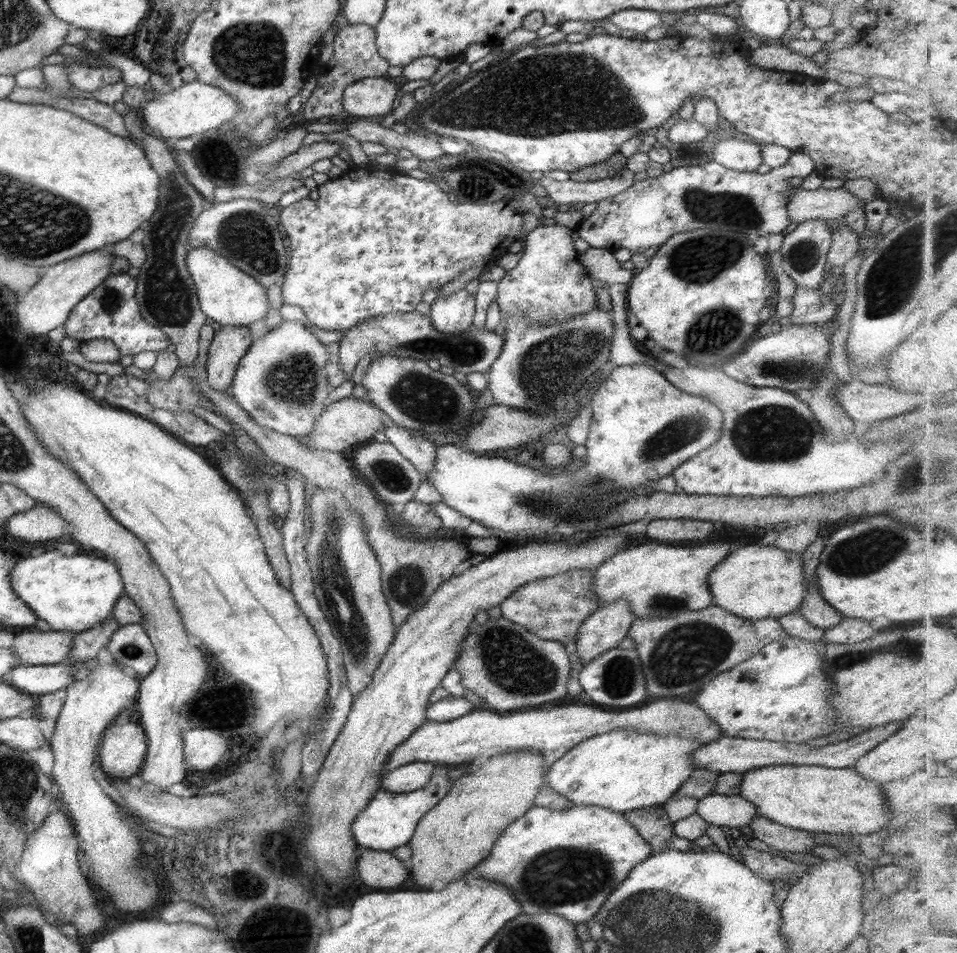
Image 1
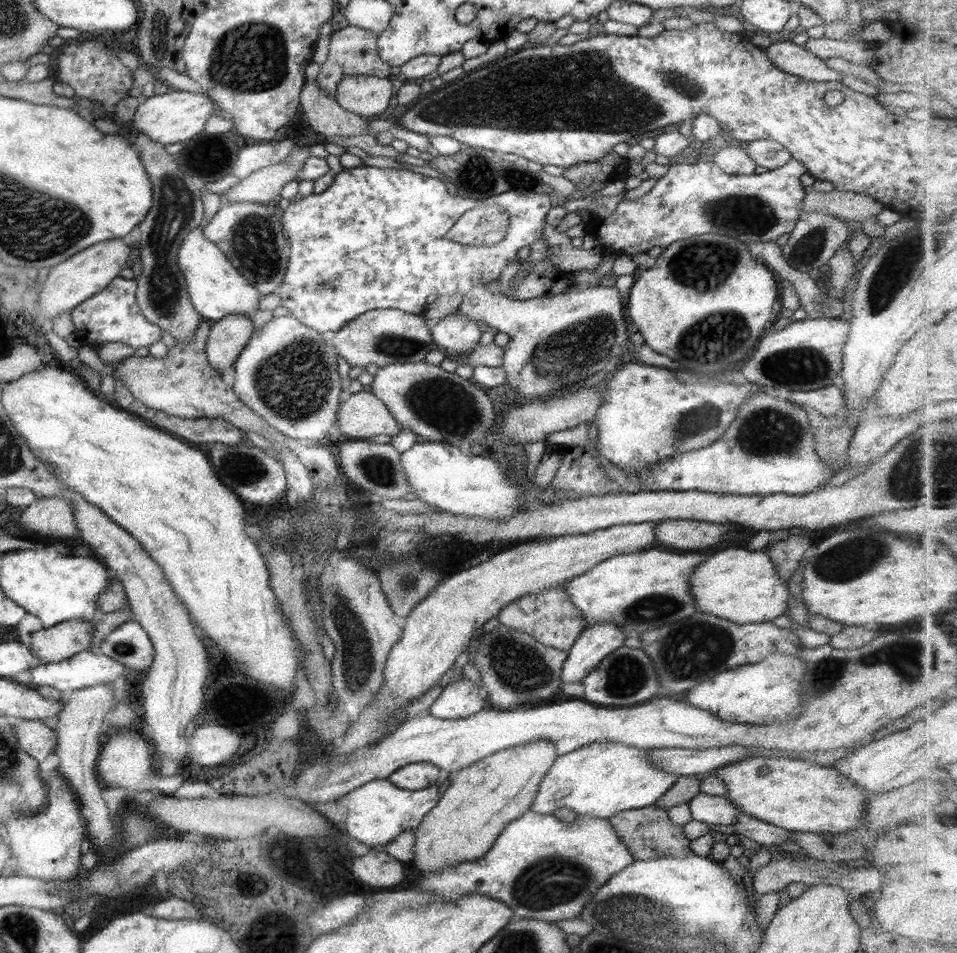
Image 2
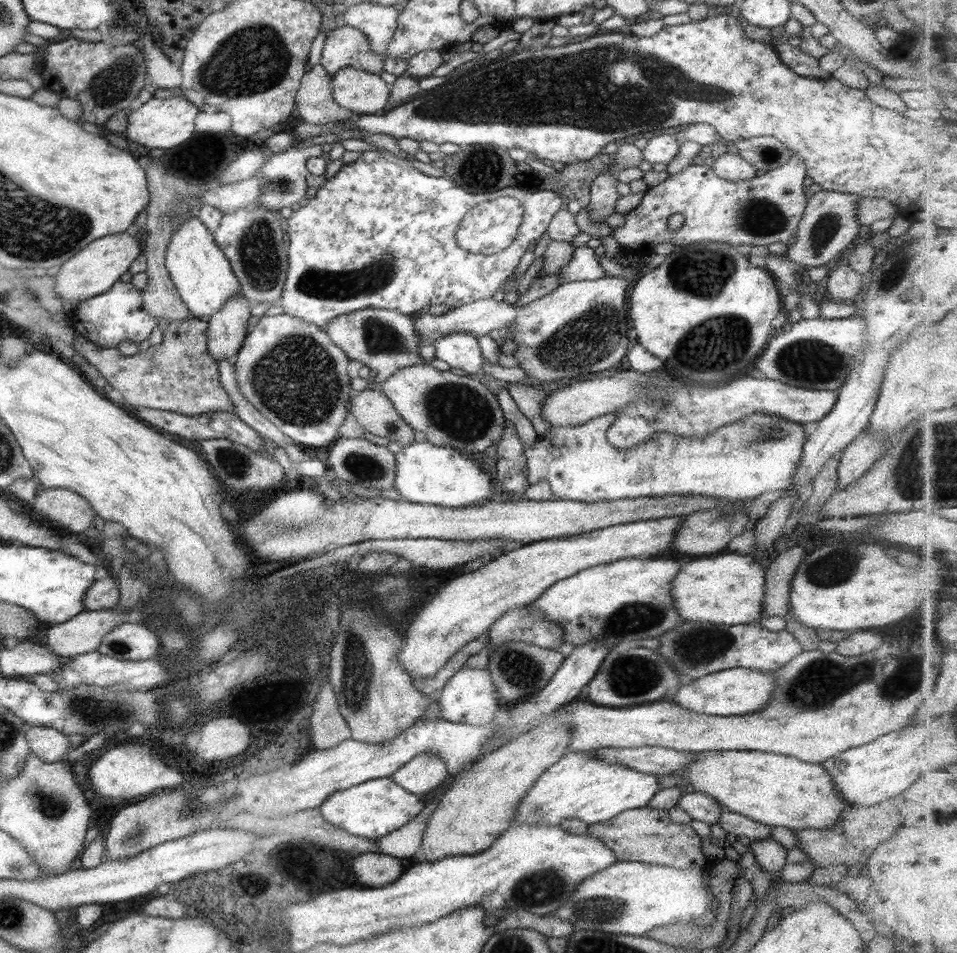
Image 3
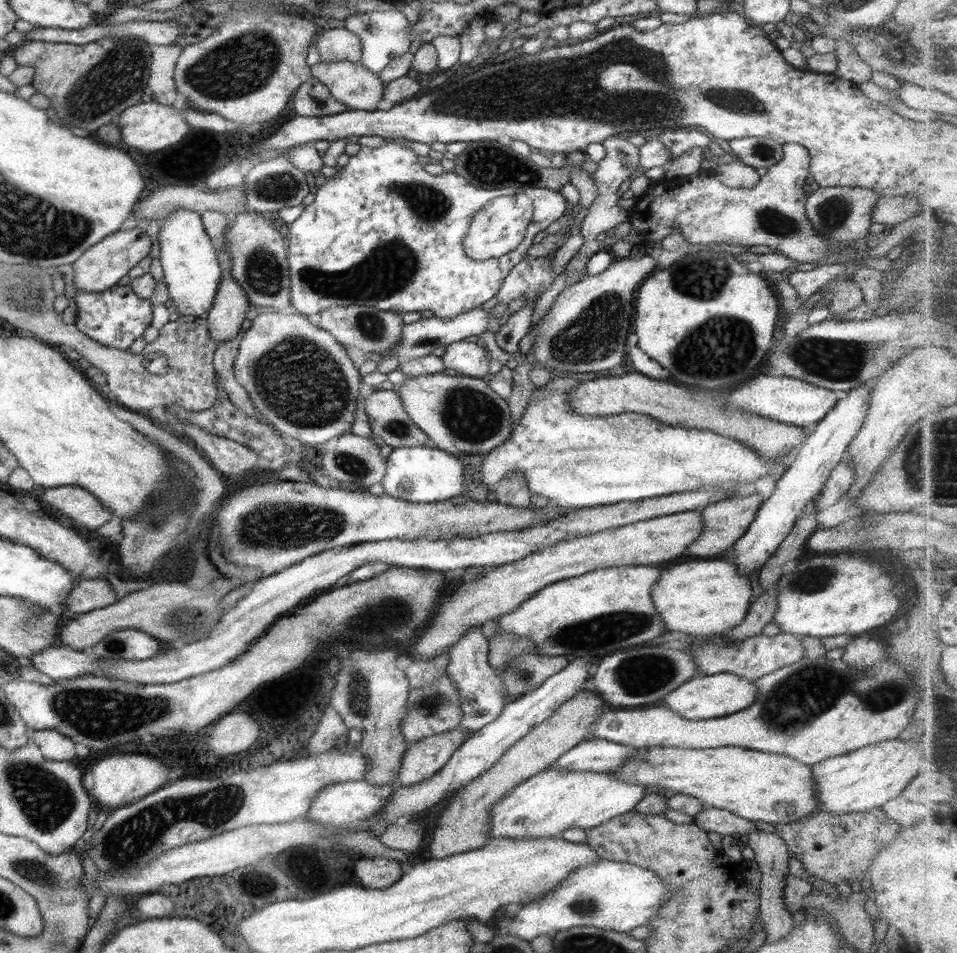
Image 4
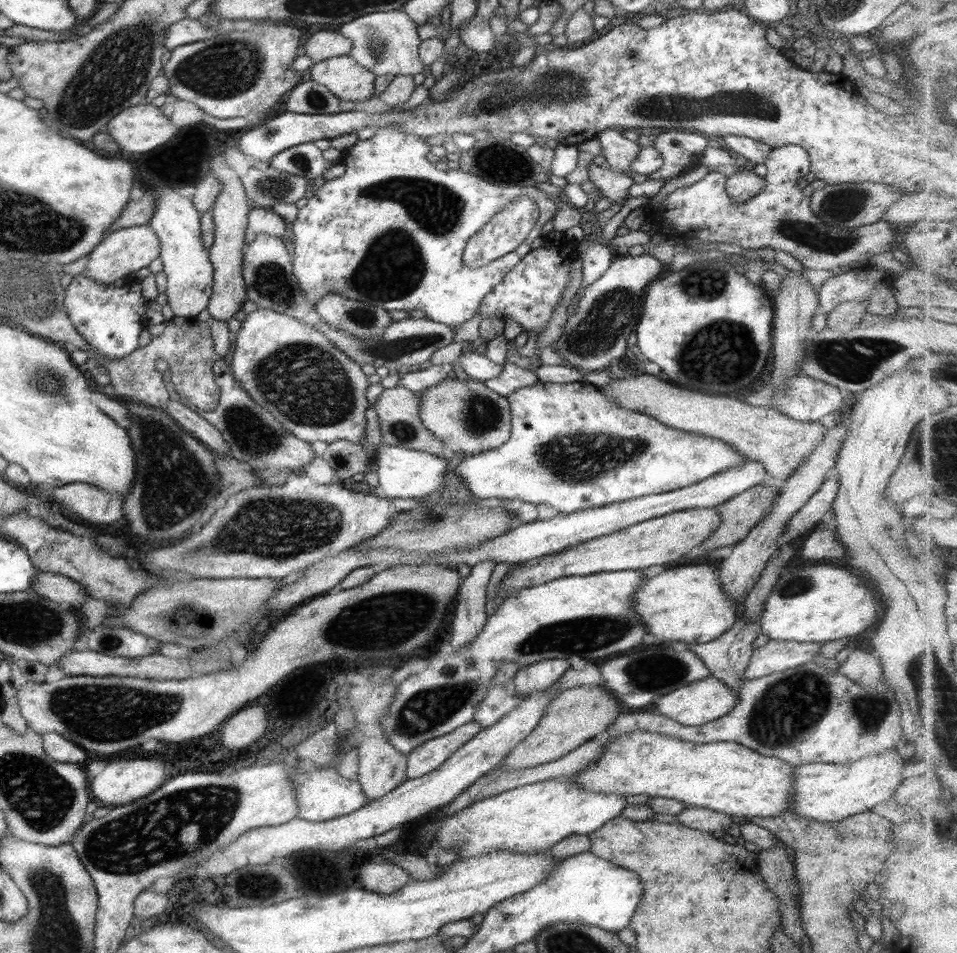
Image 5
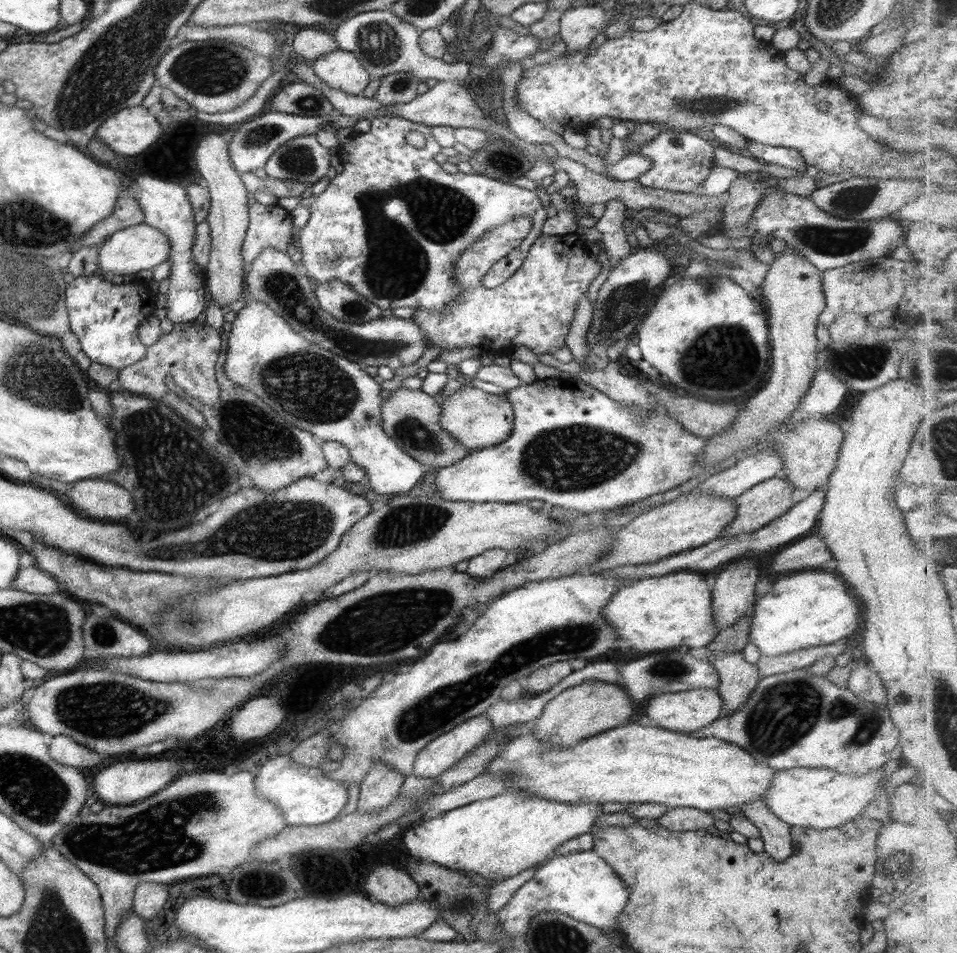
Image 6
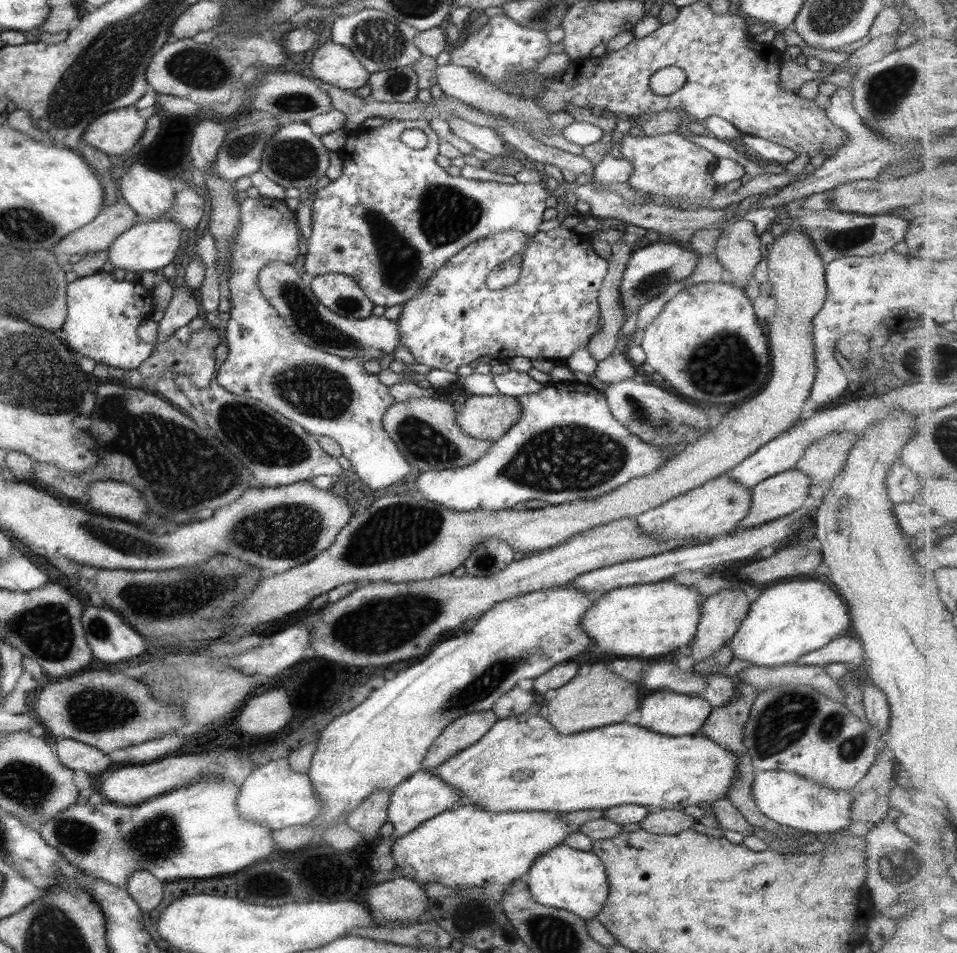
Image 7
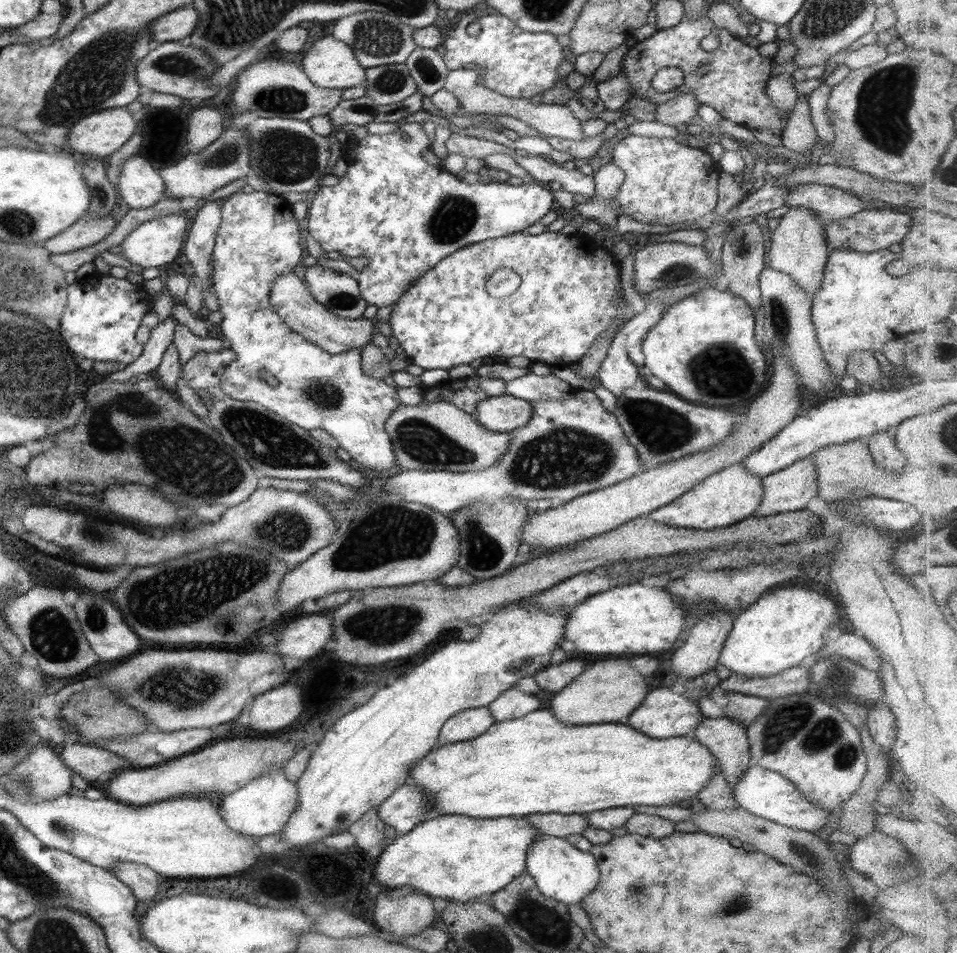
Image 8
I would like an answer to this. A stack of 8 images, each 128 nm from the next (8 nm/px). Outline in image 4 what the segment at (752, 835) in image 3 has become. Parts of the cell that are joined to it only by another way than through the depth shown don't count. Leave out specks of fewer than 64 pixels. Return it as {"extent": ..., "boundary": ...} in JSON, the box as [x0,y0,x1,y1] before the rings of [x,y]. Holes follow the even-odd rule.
{"extent":[692,807,757,837],"boundary":[[[704,807],[696,815],[692,816],[692,823],[706,833],[717,832],[717,834],[723,836],[737,837],[748,835],[749,831],[757,831],[751,821],[717,808]]]}

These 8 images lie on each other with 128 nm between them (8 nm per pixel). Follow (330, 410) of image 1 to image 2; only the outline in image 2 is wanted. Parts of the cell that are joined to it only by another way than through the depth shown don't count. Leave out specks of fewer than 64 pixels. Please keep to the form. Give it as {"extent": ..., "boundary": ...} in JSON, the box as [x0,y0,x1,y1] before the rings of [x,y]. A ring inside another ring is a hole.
{"extent":[335,390,401,439],"boundary":[[[362,390],[351,393],[347,400],[339,403],[335,424],[339,436],[349,439],[366,439],[370,436],[377,436],[377,434],[391,437],[401,431],[397,421],[391,416],[383,402],[370,391]]]}

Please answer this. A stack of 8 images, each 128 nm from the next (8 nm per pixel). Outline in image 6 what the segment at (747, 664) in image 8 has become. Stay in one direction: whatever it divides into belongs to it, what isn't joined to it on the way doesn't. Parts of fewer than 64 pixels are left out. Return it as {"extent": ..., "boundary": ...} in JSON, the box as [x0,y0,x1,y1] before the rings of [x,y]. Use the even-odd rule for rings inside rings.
{"extent":[748,567,862,656],"boundary":[[[830,567],[777,580],[763,598],[754,601],[752,612],[748,642],[757,647],[760,656],[779,656],[800,648],[836,644],[845,641],[862,623],[860,603]]]}

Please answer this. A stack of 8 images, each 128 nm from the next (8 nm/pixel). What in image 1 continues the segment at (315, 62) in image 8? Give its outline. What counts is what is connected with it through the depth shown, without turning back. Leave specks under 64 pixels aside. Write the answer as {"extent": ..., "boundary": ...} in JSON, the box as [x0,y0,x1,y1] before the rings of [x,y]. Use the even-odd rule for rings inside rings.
{"extent":[342,77,396,118],"boundary":[[[381,77],[357,80],[344,88],[342,110],[361,118],[386,115],[393,106],[396,87]]]}

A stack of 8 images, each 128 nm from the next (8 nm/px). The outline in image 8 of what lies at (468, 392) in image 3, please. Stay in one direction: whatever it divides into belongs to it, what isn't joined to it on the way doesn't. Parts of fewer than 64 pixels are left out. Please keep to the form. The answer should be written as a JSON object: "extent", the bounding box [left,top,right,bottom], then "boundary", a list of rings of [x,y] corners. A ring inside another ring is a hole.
{"extent":[473,394,532,433],"boundary":[[[503,394],[478,402],[473,418],[490,431],[509,433],[525,426],[532,412],[532,406],[526,400]]]}

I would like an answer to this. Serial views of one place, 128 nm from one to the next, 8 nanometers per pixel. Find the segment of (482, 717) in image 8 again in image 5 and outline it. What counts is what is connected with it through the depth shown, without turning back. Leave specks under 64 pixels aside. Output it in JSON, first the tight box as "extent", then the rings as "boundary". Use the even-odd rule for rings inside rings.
{"extent":[406,720,481,778],"boundary":[[[471,720],[443,736],[416,746],[406,755],[406,778],[419,778],[435,770],[447,760],[449,755],[453,754],[462,744],[471,740],[481,729],[481,725]]]}

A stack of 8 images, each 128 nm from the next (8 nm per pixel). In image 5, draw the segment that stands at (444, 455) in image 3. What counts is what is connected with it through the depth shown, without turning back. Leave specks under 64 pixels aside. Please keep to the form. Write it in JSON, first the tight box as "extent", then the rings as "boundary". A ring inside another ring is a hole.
{"extent":[371,443,445,500],"boundary":[[[379,443],[371,458],[378,476],[379,494],[385,494],[385,498],[399,498],[399,500],[421,500],[421,496],[437,490],[441,486],[445,476],[445,460],[437,458],[428,452],[407,450],[401,446],[389,446]]]}

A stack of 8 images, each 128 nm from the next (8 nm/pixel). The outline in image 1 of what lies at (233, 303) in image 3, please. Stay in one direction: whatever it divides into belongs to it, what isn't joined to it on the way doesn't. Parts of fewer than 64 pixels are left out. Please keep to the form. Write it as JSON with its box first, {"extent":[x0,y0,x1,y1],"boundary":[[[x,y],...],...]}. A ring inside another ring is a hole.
{"extent":[206,325,251,392],"boundary":[[[247,325],[220,326],[219,330],[214,332],[206,355],[207,382],[213,390],[225,392],[228,384],[232,381],[241,356],[245,355],[251,343],[251,336],[249,335]]]}

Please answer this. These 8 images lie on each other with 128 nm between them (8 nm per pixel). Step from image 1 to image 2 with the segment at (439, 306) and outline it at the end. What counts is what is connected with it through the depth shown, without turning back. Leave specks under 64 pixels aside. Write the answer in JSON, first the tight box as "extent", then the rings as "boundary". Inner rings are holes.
{"extent":[429,312,479,356],"boundary":[[[458,312],[446,315],[429,327],[431,340],[445,356],[469,355],[479,342],[477,324]]]}

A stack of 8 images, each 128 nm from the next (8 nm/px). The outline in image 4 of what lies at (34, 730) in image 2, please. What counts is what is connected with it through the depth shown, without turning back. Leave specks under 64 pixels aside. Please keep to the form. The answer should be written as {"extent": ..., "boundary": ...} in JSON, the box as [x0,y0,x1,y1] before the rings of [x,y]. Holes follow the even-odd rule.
{"extent":[30,730,80,762],"boundary":[[[54,730],[34,731],[30,740],[39,747],[43,758],[48,761],[71,762],[75,752],[80,750],[76,743]]]}

